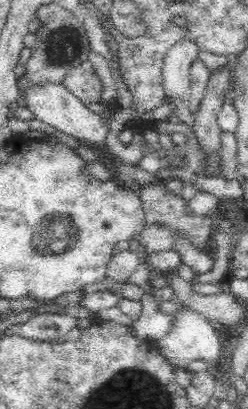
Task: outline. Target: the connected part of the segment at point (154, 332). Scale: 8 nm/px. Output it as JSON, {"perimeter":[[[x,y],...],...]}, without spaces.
{"perimeter":[[[151,295],[143,297],[141,301],[142,311],[138,321],[134,321],[131,325],[132,334],[140,340],[158,341],[168,333],[172,317],[170,314],[164,314],[156,310],[157,303]]]}

